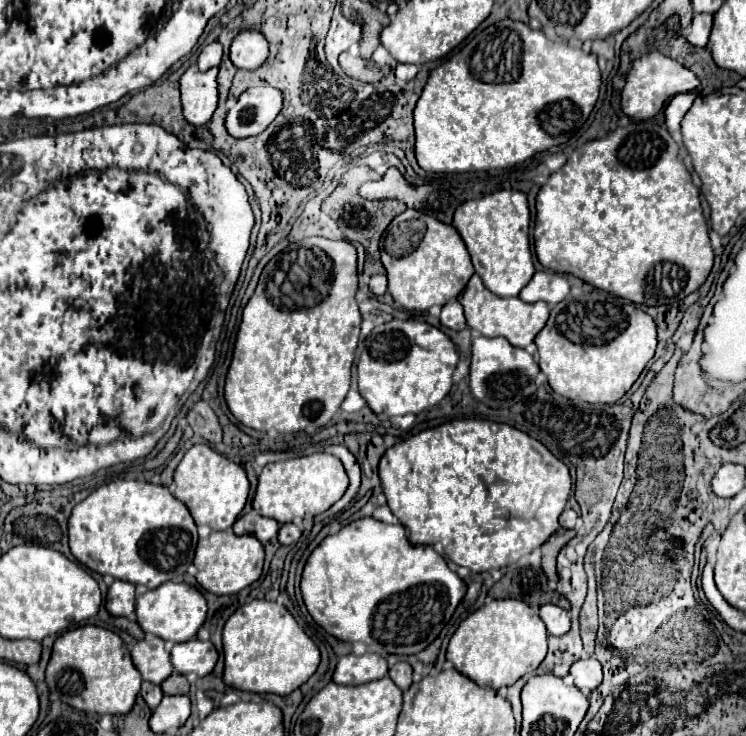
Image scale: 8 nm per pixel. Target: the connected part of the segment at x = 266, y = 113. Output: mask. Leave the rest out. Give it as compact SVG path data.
M246 90L240 94L236 106L226 114L226 130L236 138L258 136L280 112L280 92Z

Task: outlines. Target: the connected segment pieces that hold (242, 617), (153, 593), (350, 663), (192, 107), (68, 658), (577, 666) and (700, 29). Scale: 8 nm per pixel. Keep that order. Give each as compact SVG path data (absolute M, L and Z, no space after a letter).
M252 600L240 606L224 624L224 684L256 692L286 696L304 684L320 664L320 652L306 632L294 622L286 606L268 600Z
M164 582L154 590L144 592L136 598L136 616L138 624L144 632L150 632L162 640L168 642L184 642L196 636L198 628L206 620L206 600L200 594L198 588L190 584L176 584L176 582Z
M366 652L364 656L346 654L338 660L332 680L336 684L364 684L380 680L386 674L388 674L388 664L382 656L374 652Z
M190 66L180 78L184 118L194 126L206 124L216 110L218 104L216 74L218 68L200 72L196 66Z
M86 624L66 630L56 638L46 668L46 684L50 694L76 710L94 714L128 714L140 692L142 678L118 634Z
M586 658L586 660L576 660L570 668L570 674L574 678L574 686L580 688L586 696L600 686L602 682L602 666L596 658Z
M696 14L690 24L688 42L694 46L706 46L712 28L712 14Z

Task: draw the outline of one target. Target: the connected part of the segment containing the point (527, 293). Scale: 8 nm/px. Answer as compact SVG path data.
M536 272L532 280L524 286L520 292L520 300L524 302L546 302L546 304L558 304L564 300L570 292L570 284L562 274L554 272Z

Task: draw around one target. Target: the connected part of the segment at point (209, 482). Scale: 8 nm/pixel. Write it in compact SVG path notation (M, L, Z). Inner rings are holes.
M194 444L184 458L180 460L174 472L174 496L184 502L194 518L194 522L206 524L212 530L228 530L236 522L238 514L242 512L246 498L248 498L248 478L242 466L230 462L216 450L206 444Z

